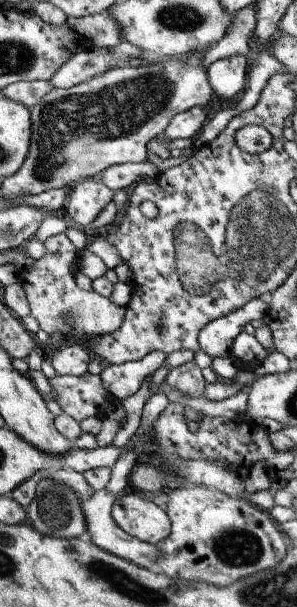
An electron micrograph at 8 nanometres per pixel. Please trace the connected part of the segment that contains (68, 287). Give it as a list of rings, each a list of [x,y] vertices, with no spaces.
[[[62,233],[46,238],[42,242],[46,252],[32,264],[32,268],[18,272],[22,290],[30,315],[38,323],[39,329],[47,335],[70,334],[86,337],[108,334],[116,331],[124,317],[125,306],[112,306],[108,297],[102,297],[93,291],[85,292],[75,284],[75,273],[80,263],[79,253],[70,242],[70,234]]]

